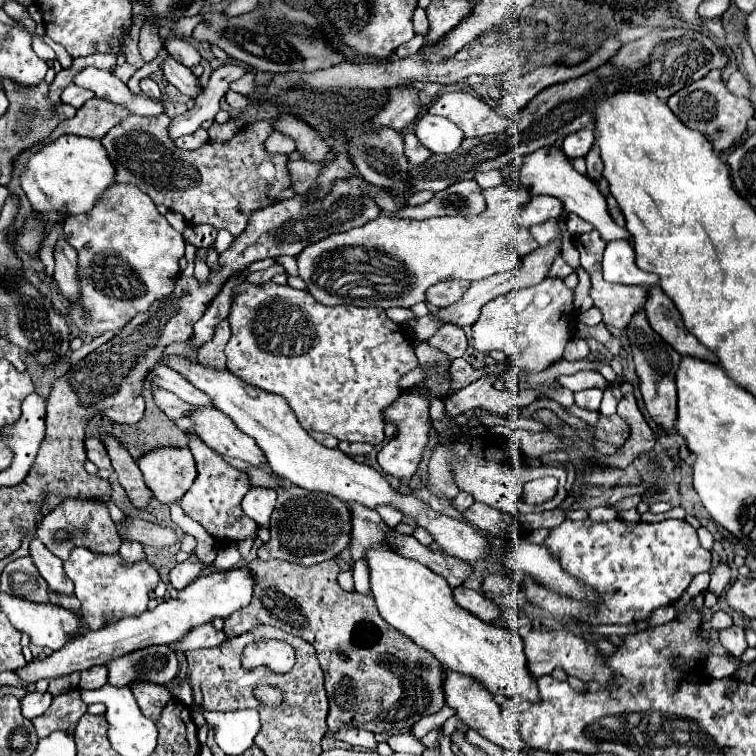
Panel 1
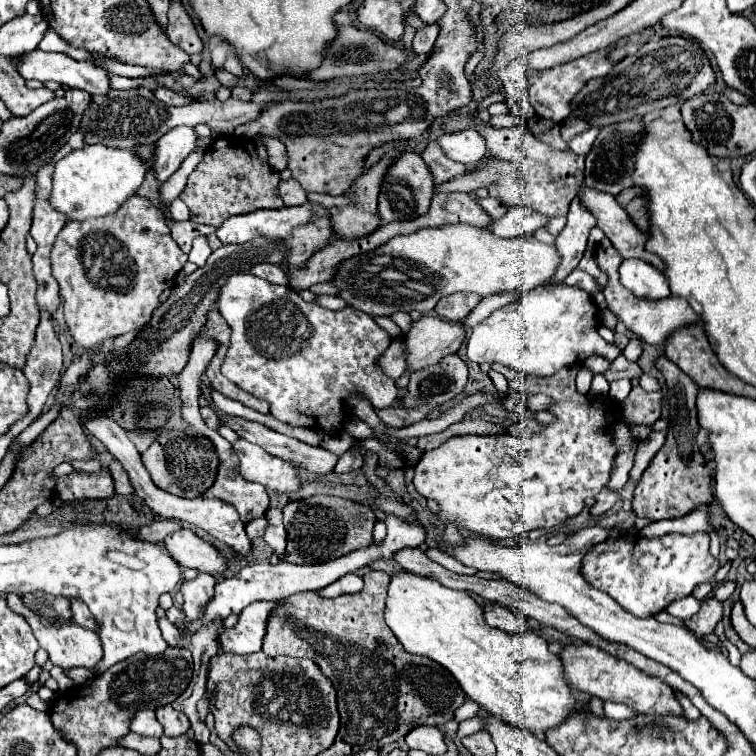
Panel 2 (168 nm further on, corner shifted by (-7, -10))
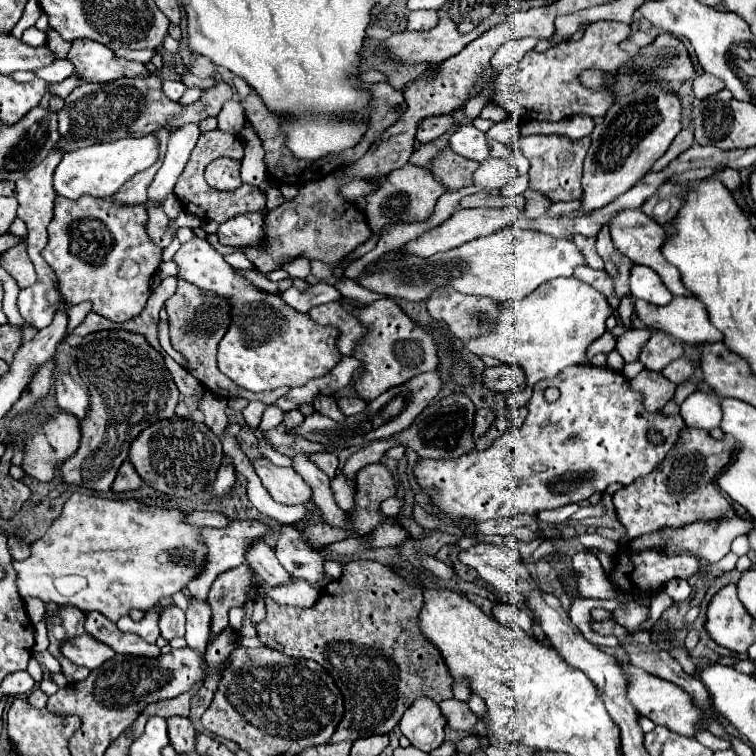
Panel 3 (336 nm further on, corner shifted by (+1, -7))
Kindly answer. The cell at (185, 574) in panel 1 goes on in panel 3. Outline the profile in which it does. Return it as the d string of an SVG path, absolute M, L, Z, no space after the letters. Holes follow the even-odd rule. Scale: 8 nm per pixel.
M196 597L188 599L186 609L186 641L188 647L204 653L210 635L210 605Z

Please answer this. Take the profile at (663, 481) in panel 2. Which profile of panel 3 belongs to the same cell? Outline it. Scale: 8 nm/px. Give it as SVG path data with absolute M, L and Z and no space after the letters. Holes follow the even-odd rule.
M684 427L678 441L666 455L666 459L644 477L624 485L614 493L614 507L618 519L626 527L630 539L662 531L666 527L682 527L694 521L716 521L732 515L732 505L726 495L714 487L714 479L726 467L734 445L714 441L706 431Z

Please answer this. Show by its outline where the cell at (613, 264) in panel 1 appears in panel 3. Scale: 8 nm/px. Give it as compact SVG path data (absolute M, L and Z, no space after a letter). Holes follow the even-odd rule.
M634 265L630 269L630 291L634 297L654 305L666 305L672 299L672 293L664 287L662 279L658 279L658 275L644 265Z

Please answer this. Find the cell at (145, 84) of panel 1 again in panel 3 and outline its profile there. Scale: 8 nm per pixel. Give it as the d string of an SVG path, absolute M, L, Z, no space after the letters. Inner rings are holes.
M162 81L162 91L168 99L178 101L182 97L182 93L186 91L186 85L182 81Z

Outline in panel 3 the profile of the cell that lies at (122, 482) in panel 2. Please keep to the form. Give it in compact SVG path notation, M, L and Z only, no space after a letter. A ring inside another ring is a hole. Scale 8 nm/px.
M126 459L124 463L122 463L122 467L118 469L118 475L116 475L116 479L114 479L114 483L112 483L112 491L130 491L130 489L138 489L142 485L142 479L138 477L138 473L134 471L134 467L132 467L132 463Z

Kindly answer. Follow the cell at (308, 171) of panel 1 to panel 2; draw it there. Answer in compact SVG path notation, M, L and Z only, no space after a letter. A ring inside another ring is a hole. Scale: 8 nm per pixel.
M292 178L288 182L282 182L278 186L278 192L280 192L280 198L284 200L286 206L300 206L300 204L306 204L306 192L302 190L302 186L298 182L294 182Z

